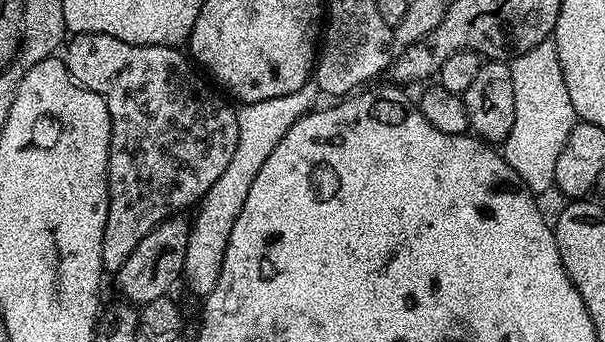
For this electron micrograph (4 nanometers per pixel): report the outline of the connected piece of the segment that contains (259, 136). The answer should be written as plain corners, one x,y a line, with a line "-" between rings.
309,79
305,85
298,87
298,91
290,91
290,95
278,95
278,99
262,99
258,103
239,106
236,114
238,147
234,147
234,155
230,155
230,163
226,163
226,171
222,171
222,175
218,175
218,179
214,179
214,187
210,187
210,191
206,191
206,195
200,198
198,208
195,210
196,218
194,216
191,218
188,230
182,281
183,284
188,284
190,292
197,293
197,298
208,297
210,291
214,291
214,287
218,283
218,275
222,275
226,243
230,243
230,231
234,231
234,219
238,219
238,211
242,211
242,203
246,203
246,195
250,195
250,186
254,184
258,171
262,171
262,163
266,163
266,159
270,159
270,151
274,151
274,147
278,147
278,143
282,143
286,131
290,131
290,127
294,127
294,123
298,123
298,119
302,119
317,108
319,101
316,100
321,100
321,97
321,91
315,80

